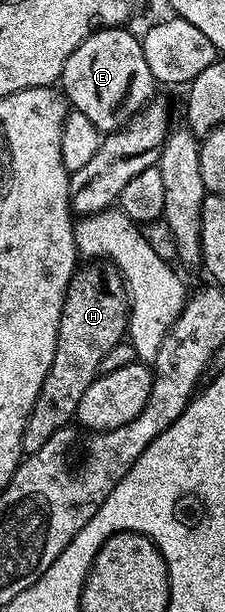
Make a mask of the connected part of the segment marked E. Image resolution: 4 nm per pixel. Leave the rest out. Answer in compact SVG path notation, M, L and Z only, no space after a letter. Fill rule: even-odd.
M118 27L97 29L90 33L89 38L79 43L75 51L71 51L71 59L67 59L59 78L59 85L65 94L65 100L76 112L87 115L87 119L91 119L91 123L95 123L95 127L103 135L125 128L129 120L141 112L155 97L153 93L155 82L150 68L147 67L141 42L137 37L133 38L127 30L128 28Z

